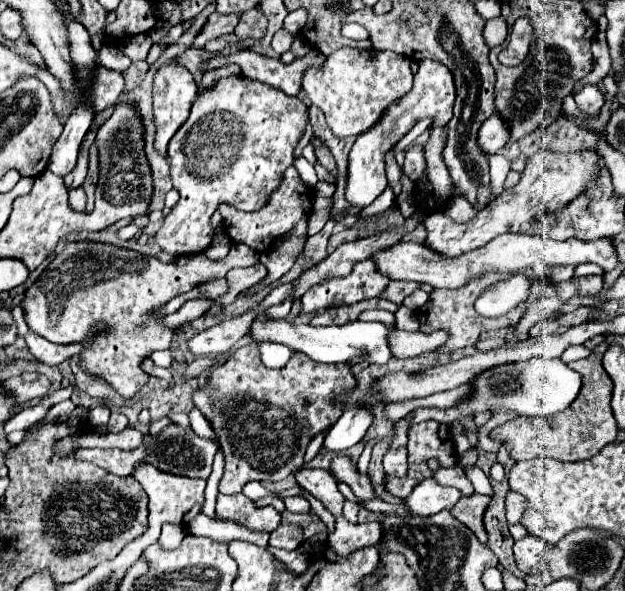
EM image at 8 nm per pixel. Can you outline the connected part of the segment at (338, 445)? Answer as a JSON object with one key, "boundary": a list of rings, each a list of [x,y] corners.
{"boundary":[[[364,406],[348,408],[338,418],[338,422],[328,430],[324,448],[332,452],[342,452],[346,448],[352,448],[354,444],[358,444],[364,438],[370,424],[372,424],[370,410],[366,410]]]}

